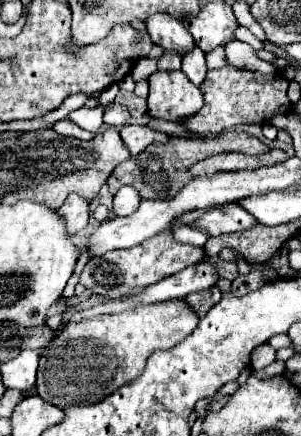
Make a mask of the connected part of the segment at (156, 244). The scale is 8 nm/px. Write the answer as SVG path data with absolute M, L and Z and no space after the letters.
M169 229L159 235L153 235L151 239L145 239L143 243L139 243L131 249L115 249L105 255L89 259L81 273L79 283L85 289L89 289L93 295L99 295L105 299L119 299L119 297L129 295L133 289L147 287L151 283L157 283L163 277L175 275L175 273L183 271L185 267L199 263L203 257L205 257L203 247L175 241L171 235L171 229Z

